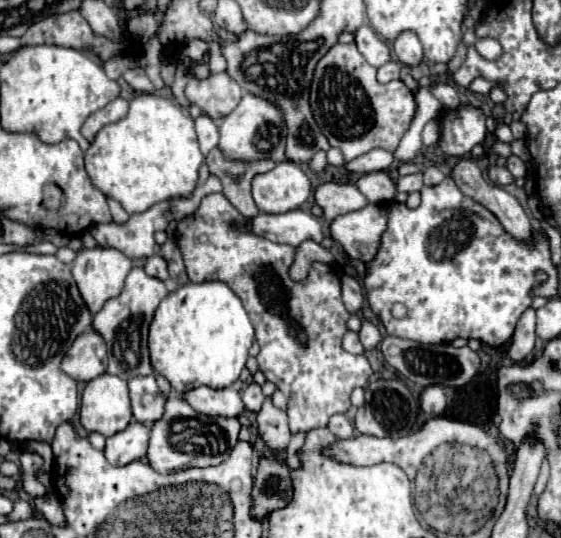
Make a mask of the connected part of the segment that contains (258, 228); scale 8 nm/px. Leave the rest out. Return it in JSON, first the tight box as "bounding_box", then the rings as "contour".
{"bounding_box":[247,210,323,246],"contour":[[[291,210],[287,214],[257,214],[247,222],[251,234],[269,238],[271,242],[277,244],[289,244],[289,246],[299,246],[305,240],[323,240],[321,224],[319,220],[309,214],[307,210]]]}

